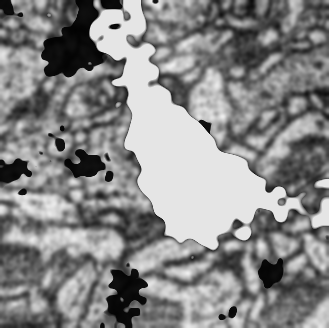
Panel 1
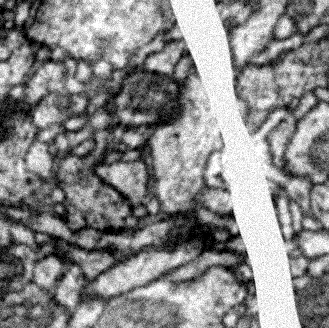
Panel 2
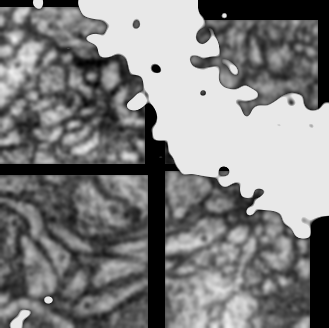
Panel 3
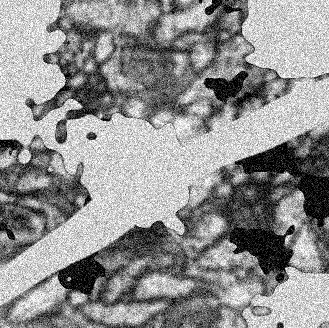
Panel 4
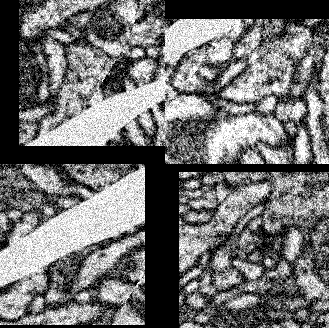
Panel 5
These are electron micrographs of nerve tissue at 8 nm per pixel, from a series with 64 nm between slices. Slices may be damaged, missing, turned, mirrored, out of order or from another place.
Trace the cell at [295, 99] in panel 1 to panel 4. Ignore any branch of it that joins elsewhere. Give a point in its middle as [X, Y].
[274, 92]

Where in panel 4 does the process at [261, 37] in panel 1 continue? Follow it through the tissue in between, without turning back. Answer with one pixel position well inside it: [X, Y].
[231, 21]

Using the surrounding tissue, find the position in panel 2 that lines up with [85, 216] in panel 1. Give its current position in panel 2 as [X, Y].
[69, 232]

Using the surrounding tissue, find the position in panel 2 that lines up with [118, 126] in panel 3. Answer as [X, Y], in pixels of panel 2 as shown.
[116, 130]

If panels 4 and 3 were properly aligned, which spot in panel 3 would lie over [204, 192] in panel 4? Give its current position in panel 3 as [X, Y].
[206, 197]

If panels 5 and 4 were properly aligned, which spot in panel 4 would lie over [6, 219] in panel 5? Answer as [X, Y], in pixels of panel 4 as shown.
[47, 218]

